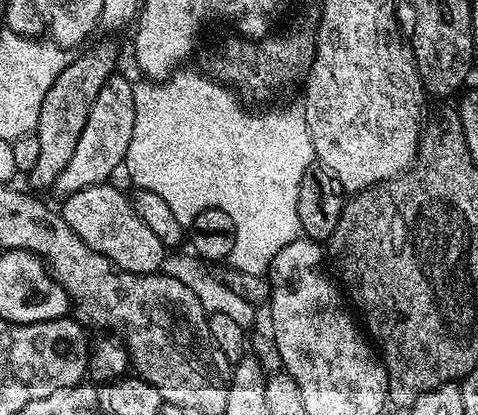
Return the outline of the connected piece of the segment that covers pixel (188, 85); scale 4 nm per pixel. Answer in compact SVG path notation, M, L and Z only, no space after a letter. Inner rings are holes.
M181 68L173 72L169 78L163 80L140 80L132 87L134 92L134 132L130 136L130 148L126 152L122 166L132 177L132 186L155 192L157 196L162 196L162 200L166 200L166 205L170 207L170 212L174 212L174 217L178 220L178 224L184 227L191 227L194 216L198 216L198 212L206 212L210 208L218 208L222 212L229 214L234 221L235 238L234 245L228 253L226 262L233 268L228 269L225 274L221 275L221 281L230 288L234 296L239 296L242 300L258 306L260 302L264 303L271 297L271 286L267 279L263 276L272 265L274 256L286 248L294 239L301 235L300 221L298 220L298 188L302 184L302 176L306 176L306 172L316 162L316 153L314 152L314 144L310 140L310 128L306 124L306 116L304 115L303 105L296 106L276 106L273 110L264 110L261 114L251 114L238 97L237 91L227 87L222 82L216 81L215 78L207 73L195 74L189 68Z

